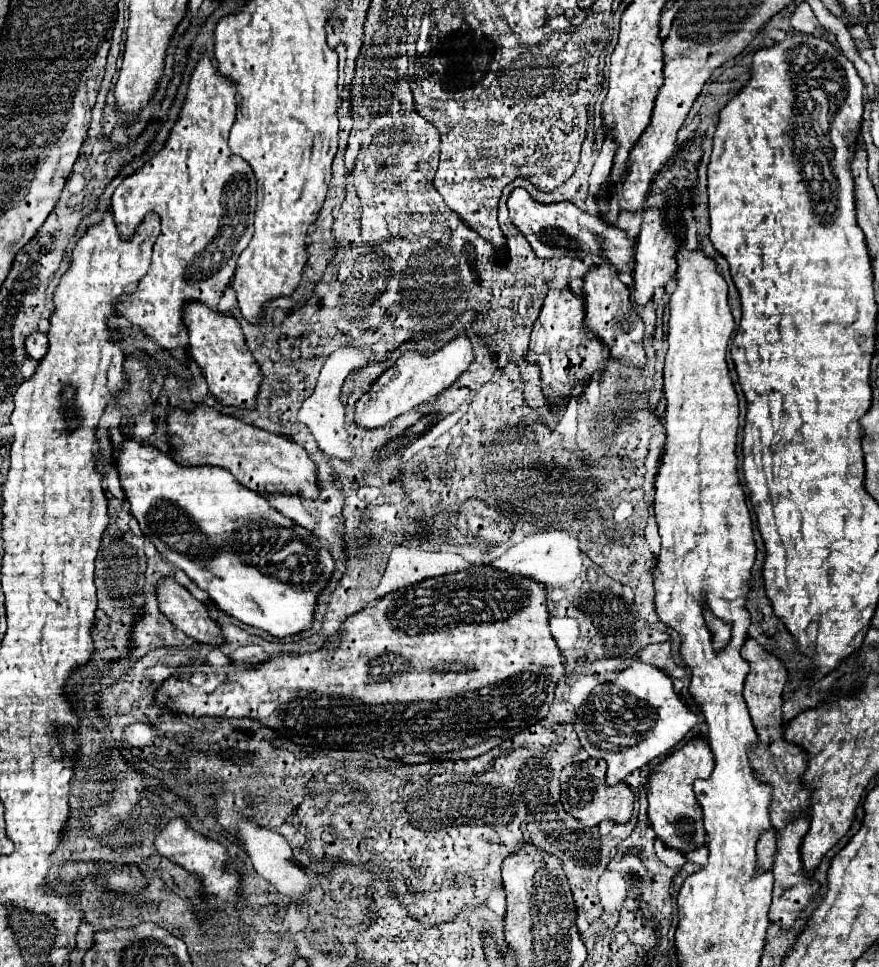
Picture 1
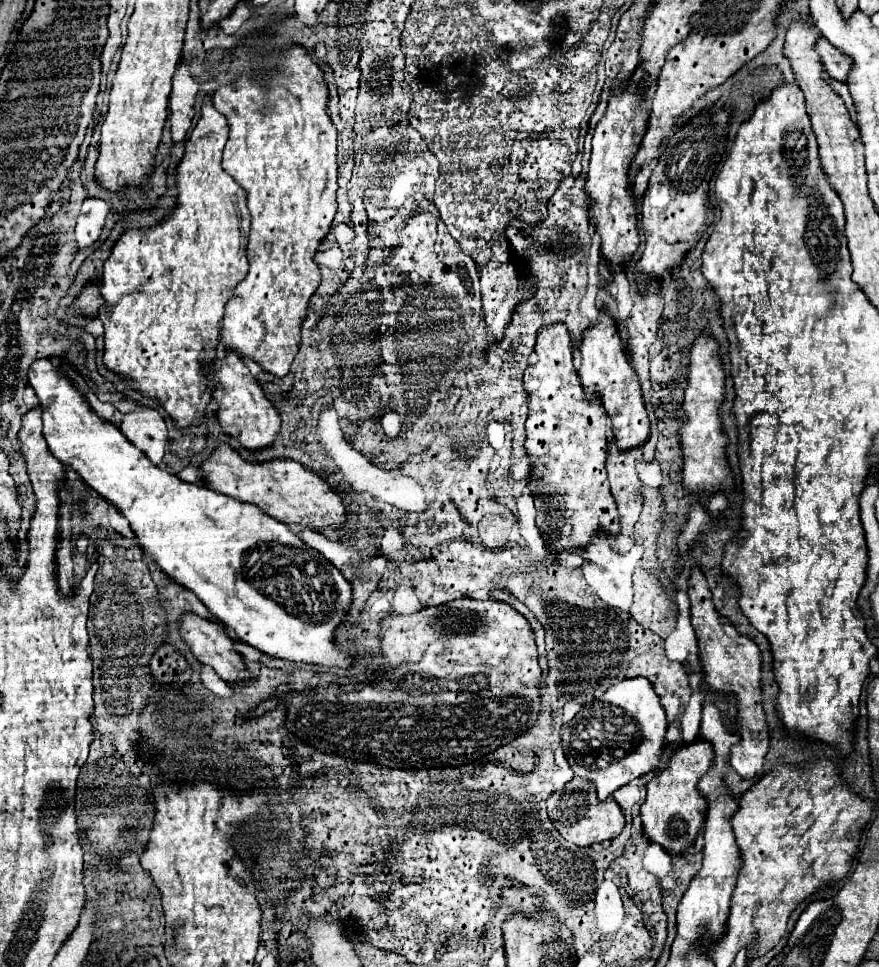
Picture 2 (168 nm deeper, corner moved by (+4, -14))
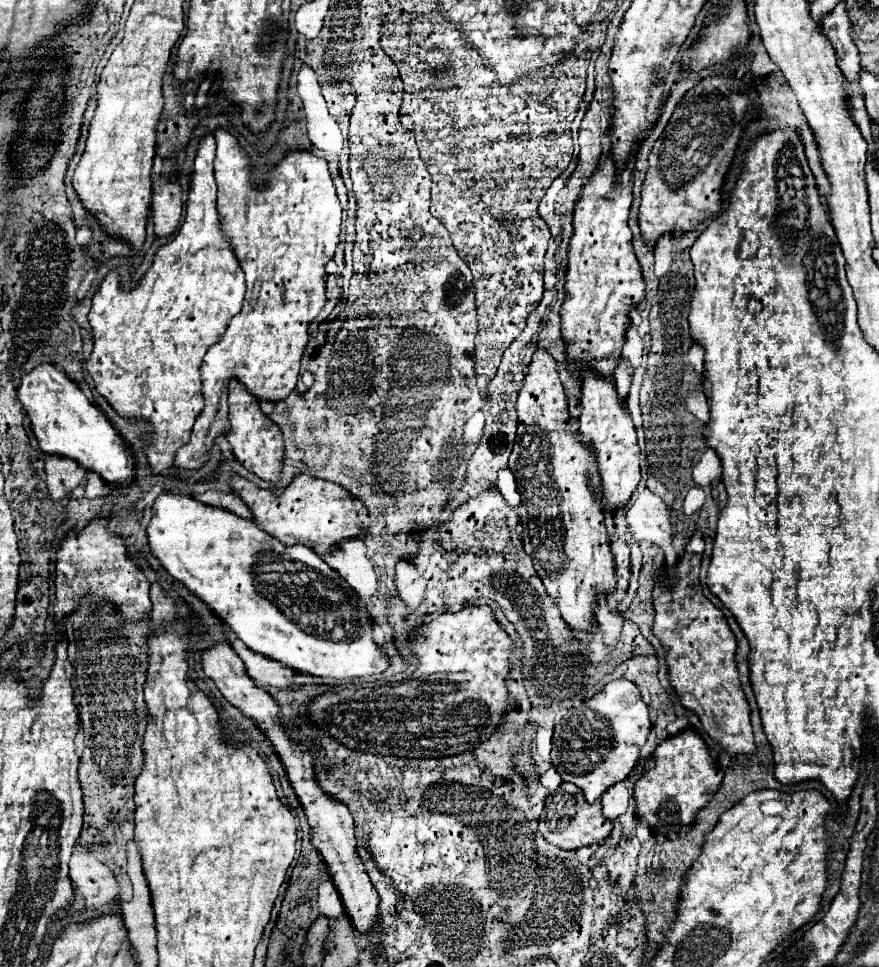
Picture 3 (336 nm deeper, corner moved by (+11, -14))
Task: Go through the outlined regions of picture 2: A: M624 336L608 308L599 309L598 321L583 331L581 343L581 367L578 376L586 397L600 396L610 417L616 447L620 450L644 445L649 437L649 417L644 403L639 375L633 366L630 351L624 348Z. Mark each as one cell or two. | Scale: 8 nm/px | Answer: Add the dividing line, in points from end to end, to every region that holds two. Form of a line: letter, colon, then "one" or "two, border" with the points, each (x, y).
A: one

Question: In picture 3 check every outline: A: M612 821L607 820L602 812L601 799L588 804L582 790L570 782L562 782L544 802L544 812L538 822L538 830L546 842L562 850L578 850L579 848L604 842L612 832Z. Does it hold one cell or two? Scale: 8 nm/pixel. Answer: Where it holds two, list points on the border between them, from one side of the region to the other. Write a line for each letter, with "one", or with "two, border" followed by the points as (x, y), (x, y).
A: one

